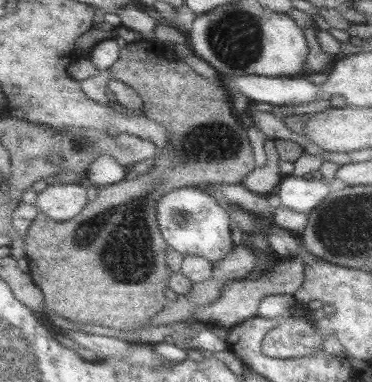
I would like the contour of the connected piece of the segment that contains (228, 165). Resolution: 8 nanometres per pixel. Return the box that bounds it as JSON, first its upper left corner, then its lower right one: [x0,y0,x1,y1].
[24,38,257,331]

